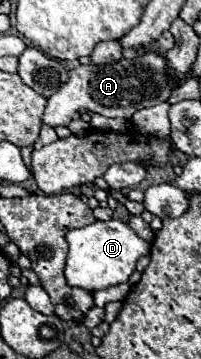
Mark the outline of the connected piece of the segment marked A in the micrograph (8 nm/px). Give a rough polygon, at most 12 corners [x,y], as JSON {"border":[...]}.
{"border":[[163,54],[79,64],[47,98],[43,122],[85,110],[131,120],[167,102]]}

